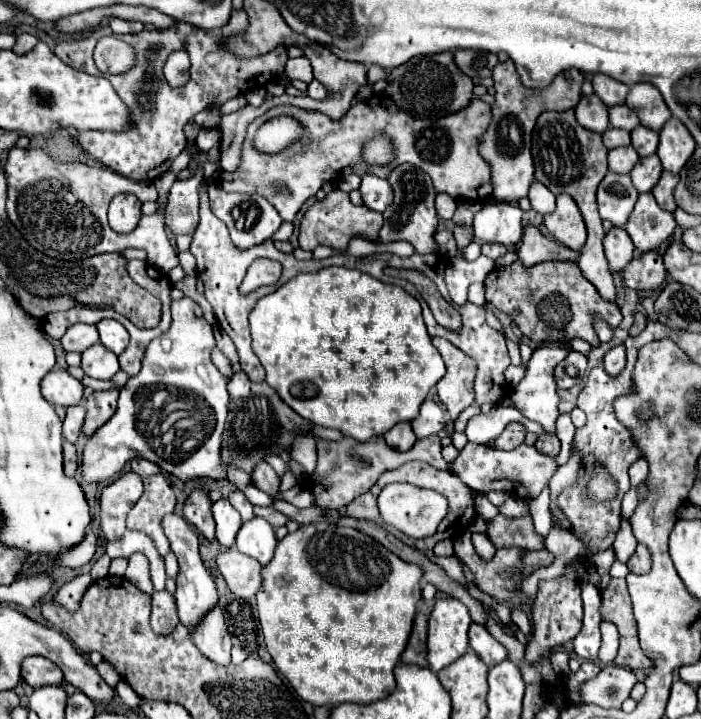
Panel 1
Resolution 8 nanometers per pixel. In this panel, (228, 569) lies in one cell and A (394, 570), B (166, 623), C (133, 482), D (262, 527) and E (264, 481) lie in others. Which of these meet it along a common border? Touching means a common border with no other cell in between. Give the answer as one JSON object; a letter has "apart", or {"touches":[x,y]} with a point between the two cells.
{"A":{"touches":[260,582]},"B":"apart","C":"apart","D":{"touches":[248,555]},"E":"apart"}

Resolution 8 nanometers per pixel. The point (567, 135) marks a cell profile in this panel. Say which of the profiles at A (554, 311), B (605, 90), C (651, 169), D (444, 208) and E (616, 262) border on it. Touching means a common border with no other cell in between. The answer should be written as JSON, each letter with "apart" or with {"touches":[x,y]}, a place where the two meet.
{"A":{"touches":[594,286]},"B":"apart","C":"apart","D":"apart","E":{"touches":[605,255]}}

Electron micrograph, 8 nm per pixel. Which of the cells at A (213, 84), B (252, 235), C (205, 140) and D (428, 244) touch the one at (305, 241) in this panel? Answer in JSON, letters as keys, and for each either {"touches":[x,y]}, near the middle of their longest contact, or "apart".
{"A":"apart","B":"apart","C":"apart","D":{"touches":[381,227]}}

